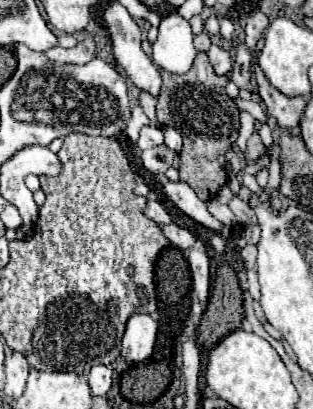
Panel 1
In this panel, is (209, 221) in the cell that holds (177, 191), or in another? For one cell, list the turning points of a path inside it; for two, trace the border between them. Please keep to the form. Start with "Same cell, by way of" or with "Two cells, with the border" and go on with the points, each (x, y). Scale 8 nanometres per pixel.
Same cell, by way of (190, 204)

